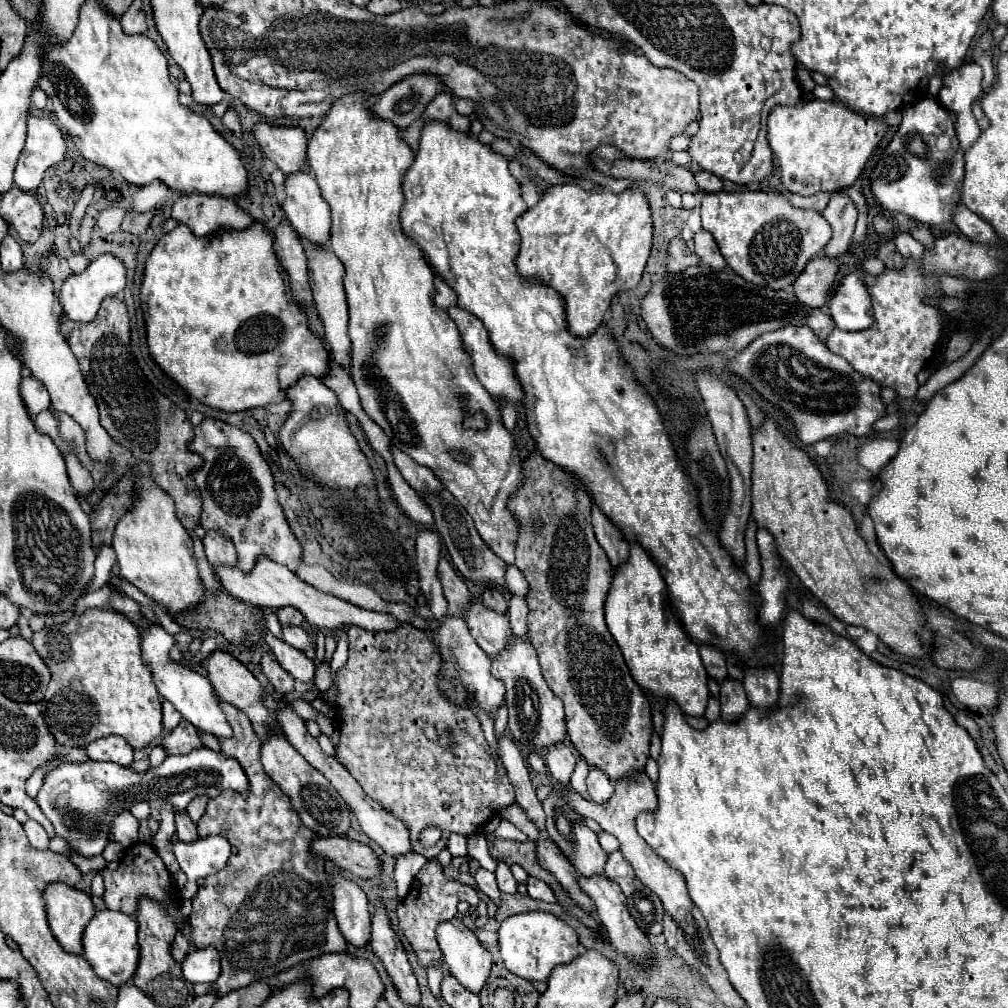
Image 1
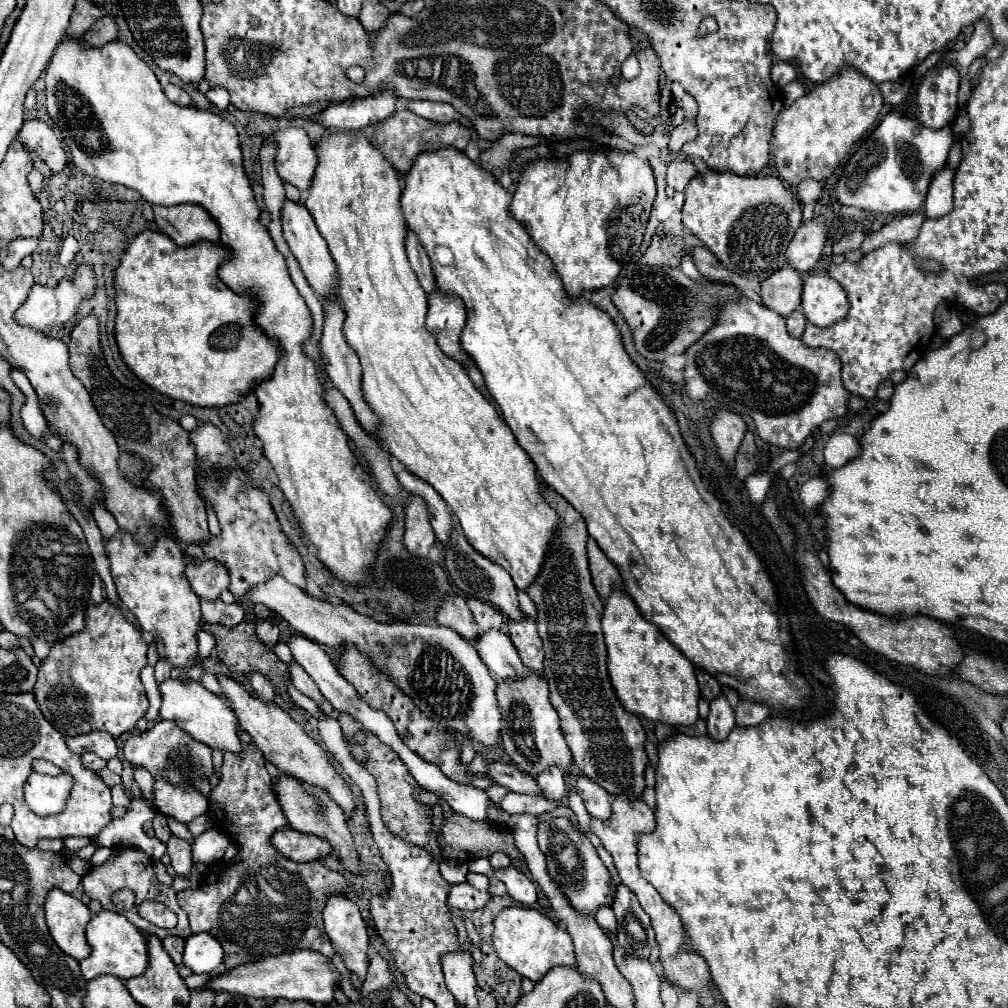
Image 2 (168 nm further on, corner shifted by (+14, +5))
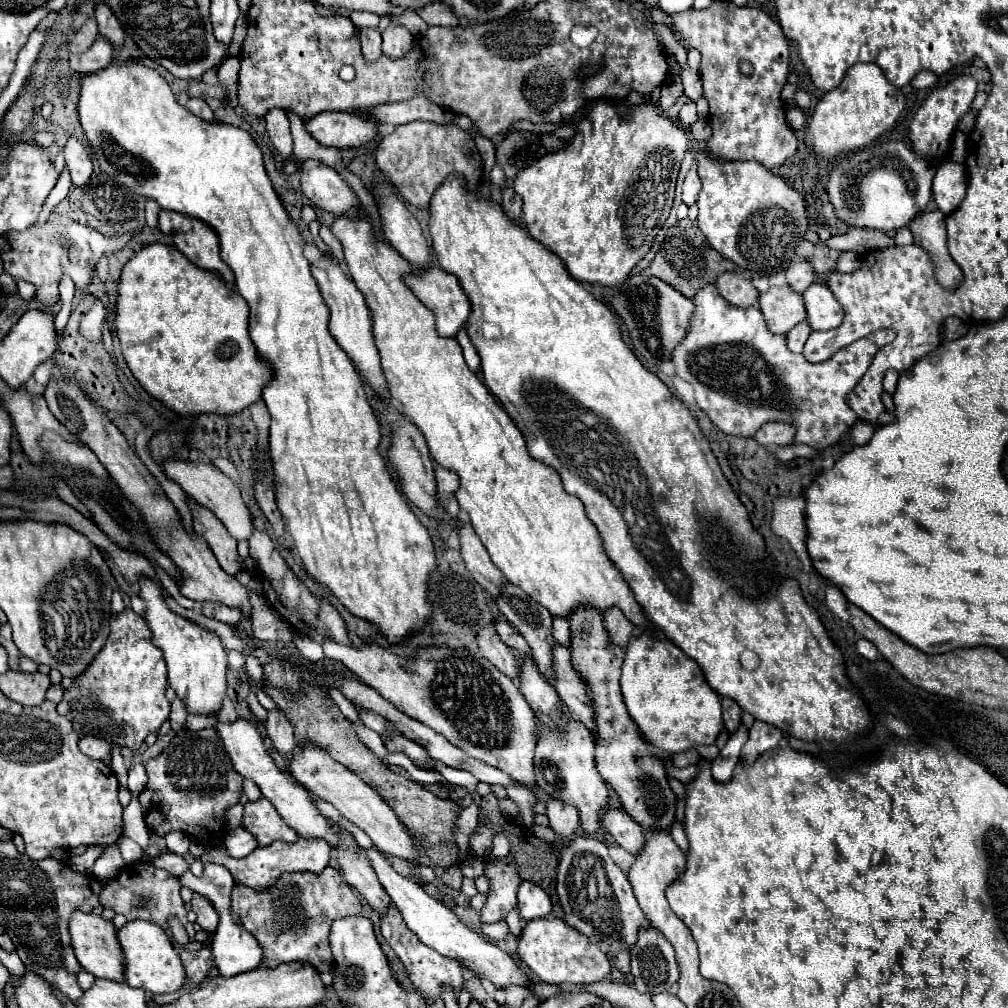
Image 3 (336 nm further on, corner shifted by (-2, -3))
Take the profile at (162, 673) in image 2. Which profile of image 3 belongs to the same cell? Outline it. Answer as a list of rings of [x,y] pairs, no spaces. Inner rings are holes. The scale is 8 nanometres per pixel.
[[[176,698],[174,702],[172,702],[172,712],[170,712],[170,726],[172,726],[172,730],[174,732],[180,732],[182,728],[184,728],[184,724],[186,724],[186,716],[188,716],[188,712],[184,710],[184,704]]]

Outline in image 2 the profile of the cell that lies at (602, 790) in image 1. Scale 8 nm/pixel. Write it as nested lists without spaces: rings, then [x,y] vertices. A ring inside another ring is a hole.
[[[578,776],[576,778],[576,790],[582,796],[584,806],[586,806],[590,816],[602,818],[602,820],[610,818],[610,794],[602,786],[588,780],[586,776]]]

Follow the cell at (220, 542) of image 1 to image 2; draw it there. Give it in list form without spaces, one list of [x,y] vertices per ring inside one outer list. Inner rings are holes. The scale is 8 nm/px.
[[[192,558],[186,564],[186,576],[190,580],[192,590],[206,600],[216,600],[220,592],[226,590],[230,584],[228,568],[214,558],[206,558],[206,560]]]

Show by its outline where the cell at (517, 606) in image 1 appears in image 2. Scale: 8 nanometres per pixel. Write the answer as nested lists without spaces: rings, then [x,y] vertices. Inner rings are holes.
[[[522,616],[520,620],[506,620],[506,630],[510,640],[514,642],[522,662],[536,670],[536,674],[542,674],[542,660],[544,660],[544,652],[542,652],[542,642],[540,636],[536,632],[536,624],[530,616]]]

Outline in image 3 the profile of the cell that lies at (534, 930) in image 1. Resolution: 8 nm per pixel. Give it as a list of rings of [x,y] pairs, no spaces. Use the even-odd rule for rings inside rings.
[[[560,918],[530,920],[524,926],[522,936],[518,940],[518,954],[520,954],[522,962],[528,966],[528,970],[540,982],[558,984],[558,986],[600,982],[600,980],[608,978],[608,974],[612,970],[610,958],[608,958],[608,952],[604,950],[604,946],[600,942],[580,934],[578,930],[574,930]]]

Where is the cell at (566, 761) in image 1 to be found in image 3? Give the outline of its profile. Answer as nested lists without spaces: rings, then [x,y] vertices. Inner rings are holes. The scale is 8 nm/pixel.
[[[548,800],[546,802],[546,816],[550,828],[560,836],[562,842],[570,842],[578,830],[578,814],[574,806],[564,806],[562,802]]]

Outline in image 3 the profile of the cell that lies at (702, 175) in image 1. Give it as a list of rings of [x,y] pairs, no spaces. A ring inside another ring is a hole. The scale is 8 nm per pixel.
[[[692,168],[688,174],[686,174],[686,178],[684,178],[684,186],[682,186],[682,202],[686,204],[686,206],[692,206],[694,202],[696,202],[696,198],[698,198],[698,192],[700,192],[700,178],[698,178],[698,174],[696,174],[696,168]]]

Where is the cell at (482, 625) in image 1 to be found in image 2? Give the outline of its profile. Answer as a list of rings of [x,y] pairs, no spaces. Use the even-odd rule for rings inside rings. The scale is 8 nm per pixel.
[[[494,628],[478,634],[474,648],[496,678],[522,678],[528,672],[512,640],[502,630]]]

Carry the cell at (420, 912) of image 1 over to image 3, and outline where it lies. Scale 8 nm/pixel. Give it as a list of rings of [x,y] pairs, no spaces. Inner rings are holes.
[[[390,906],[388,912],[386,912],[386,918],[382,920],[382,936],[390,944],[390,948],[400,956],[400,960],[404,962],[404,966],[408,970],[408,976],[410,976],[412,984],[416,986],[416,990],[424,992],[426,996],[440,996],[442,984],[450,984],[456,992],[462,990],[462,972],[464,972],[464,968],[460,964],[456,964],[452,958],[446,958],[446,956],[438,954],[436,950],[424,946],[416,938],[416,934],[412,934],[412,930],[408,930],[408,926],[404,926],[404,920],[396,912],[396,906]]]

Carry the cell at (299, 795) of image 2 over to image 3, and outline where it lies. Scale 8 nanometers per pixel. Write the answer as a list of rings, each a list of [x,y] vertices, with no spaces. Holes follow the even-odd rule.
[[[334,824],[334,826],[338,828],[338,834],[342,838],[342,848],[336,852],[336,860],[340,864],[344,880],[352,888],[356,888],[360,892],[360,896],[382,918],[392,900],[388,898],[388,894],[384,894],[384,888],[380,886],[376,874],[372,874],[372,866],[368,866],[368,862],[364,862],[364,854],[356,852],[354,836],[350,832],[346,832],[346,830],[342,830],[338,824]]]

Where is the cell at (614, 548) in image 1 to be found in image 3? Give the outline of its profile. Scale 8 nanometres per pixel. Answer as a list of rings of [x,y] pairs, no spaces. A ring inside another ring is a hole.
[[[612,608],[612,610],[606,612],[604,622],[606,622],[604,628],[606,628],[608,636],[610,636],[610,642],[616,644],[616,646],[620,646],[620,648],[626,648],[628,640],[632,636],[636,636],[636,626],[632,622],[628,622],[624,618],[624,614],[620,610],[616,610],[616,608]]]

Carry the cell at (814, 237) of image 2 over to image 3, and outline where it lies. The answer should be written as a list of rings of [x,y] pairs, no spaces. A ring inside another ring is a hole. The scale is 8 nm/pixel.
[[[792,262],[786,270],[786,282],[792,290],[796,290],[798,294],[802,294],[812,282],[814,282],[814,274],[812,274],[812,266],[808,266],[806,262]]]

